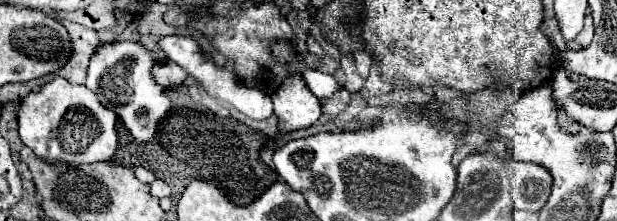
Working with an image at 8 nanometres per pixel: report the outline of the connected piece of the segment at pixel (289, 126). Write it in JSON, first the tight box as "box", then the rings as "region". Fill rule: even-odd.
{"box":[272,78,322,134],"region":[[[290,78],[290,82],[284,82],[272,94],[272,102],[282,134],[308,128],[322,116],[320,100],[308,90],[304,78]]]}

